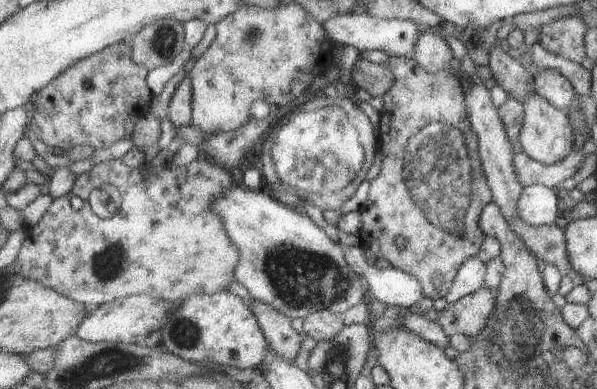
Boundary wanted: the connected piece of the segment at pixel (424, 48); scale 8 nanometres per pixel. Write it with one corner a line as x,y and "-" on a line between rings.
427,30
419,36
414,56
412,57
430,74
451,68
453,52
439,30

